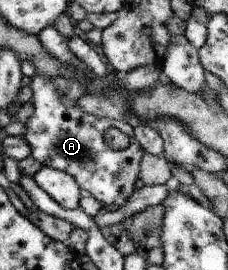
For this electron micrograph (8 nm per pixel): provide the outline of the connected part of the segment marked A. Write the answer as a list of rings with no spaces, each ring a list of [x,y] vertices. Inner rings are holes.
[[[47,26],[40,30],[37,34],[44,48],[55,59],[63,62],[63,65],[70,65],[75,68],[75,74],[68,79],[67,77],[56,77],[55,79],[47,79],[40,75],[31,77],[33,96],[30,102],[33,104],[32,116],[25,122],[26,132],[23,137],[31,146],[31,155],[42,163],[43,167],[52,167],[61,171],[66,171],[69,175],[73,175],[77,182],[82,185],[82,190],[97,198],[106,208],[118,208],[125,205],[132,190],[134,190],[134,182],[138,178],[138,164],[144,156],[144,150],[138,142],[134,140],[133,122],[131,120],[111,119],[108,117],[95,117],[86,114],[77,107],[77,102],[81,96],[88,94],[85,84],[89,81],[89,70],[85,63],[79,59],[74,53],[70,52],[67,40],[52,26]],[[108,128],[119,128],[131,138],[130,145],[123,150],[112,150],[104,141],[104,133]]]

